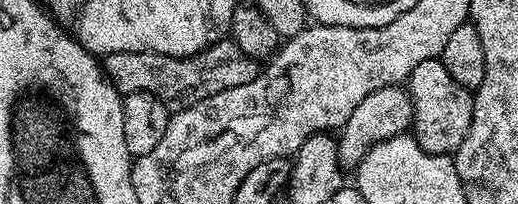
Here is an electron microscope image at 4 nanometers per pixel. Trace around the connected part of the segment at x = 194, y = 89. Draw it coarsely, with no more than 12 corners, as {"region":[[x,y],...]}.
{"region":[[232,39],[191,57],[107,53],[119,93],[195,105],[256,79]]}

